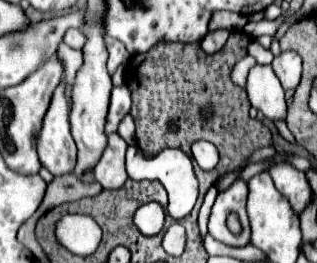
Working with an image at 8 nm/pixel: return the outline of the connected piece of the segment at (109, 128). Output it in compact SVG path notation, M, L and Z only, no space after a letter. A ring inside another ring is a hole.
M126 85L114 87L110 97L110 111L106 119L106 133L114 133L120 121L130 113L130 91Z

